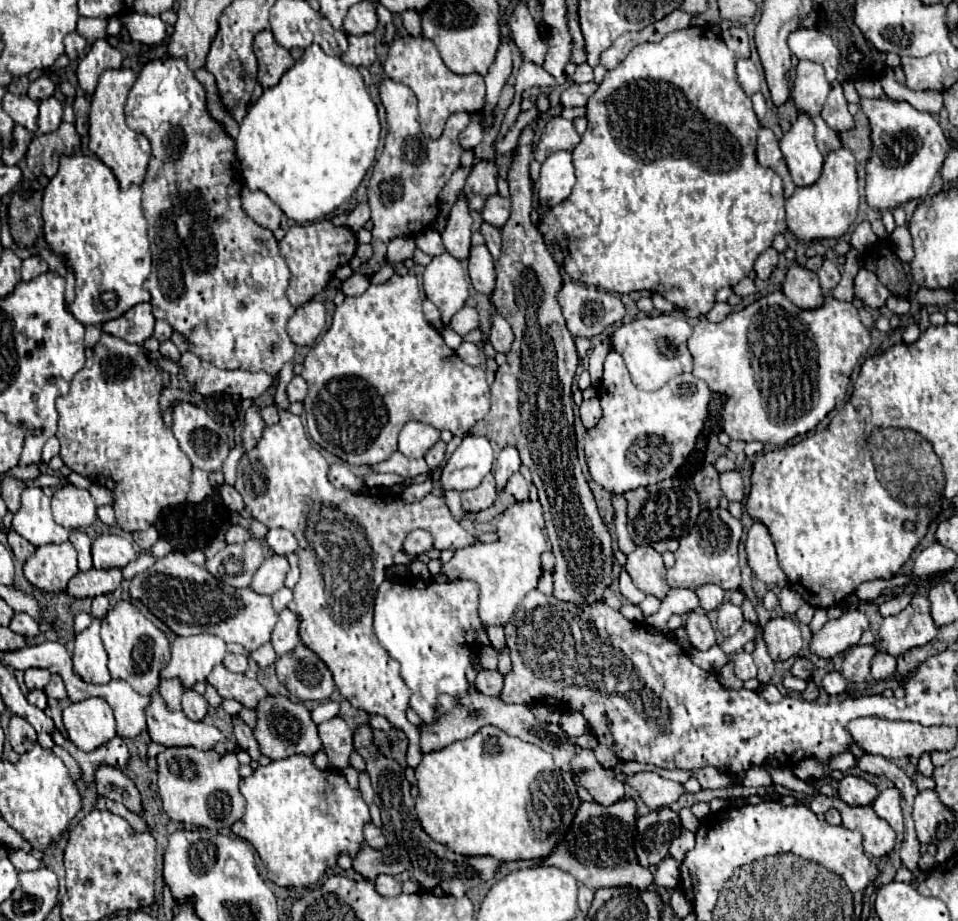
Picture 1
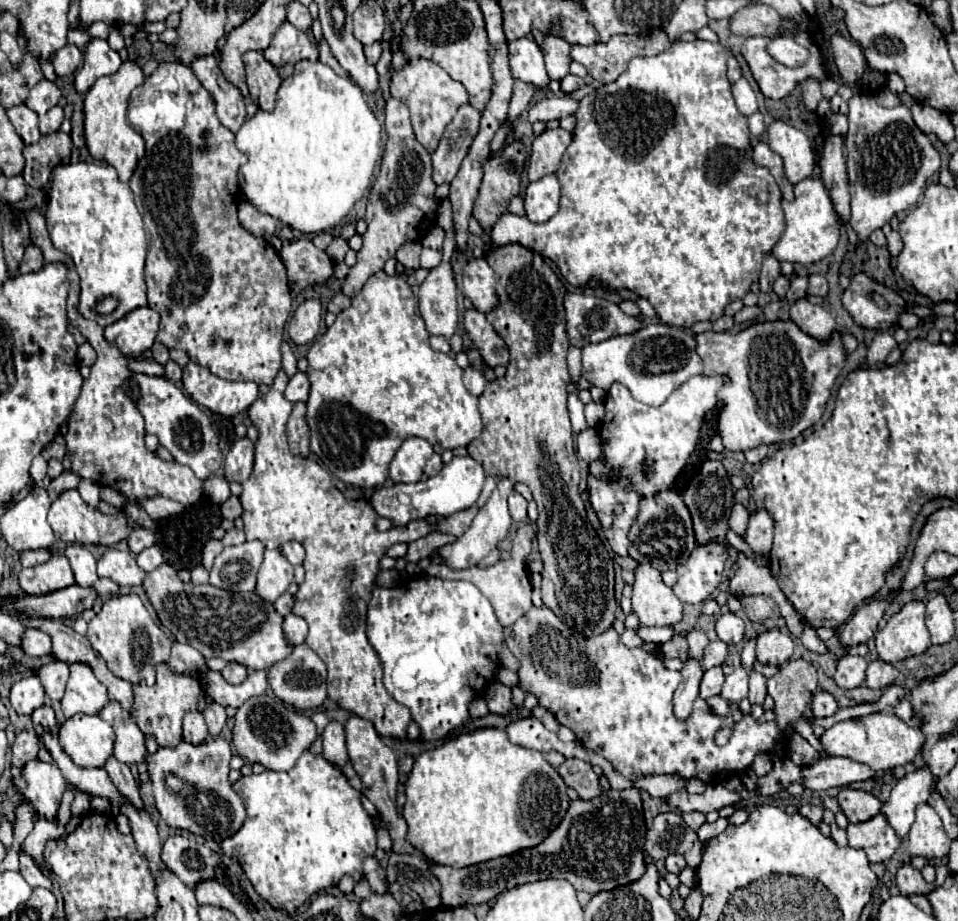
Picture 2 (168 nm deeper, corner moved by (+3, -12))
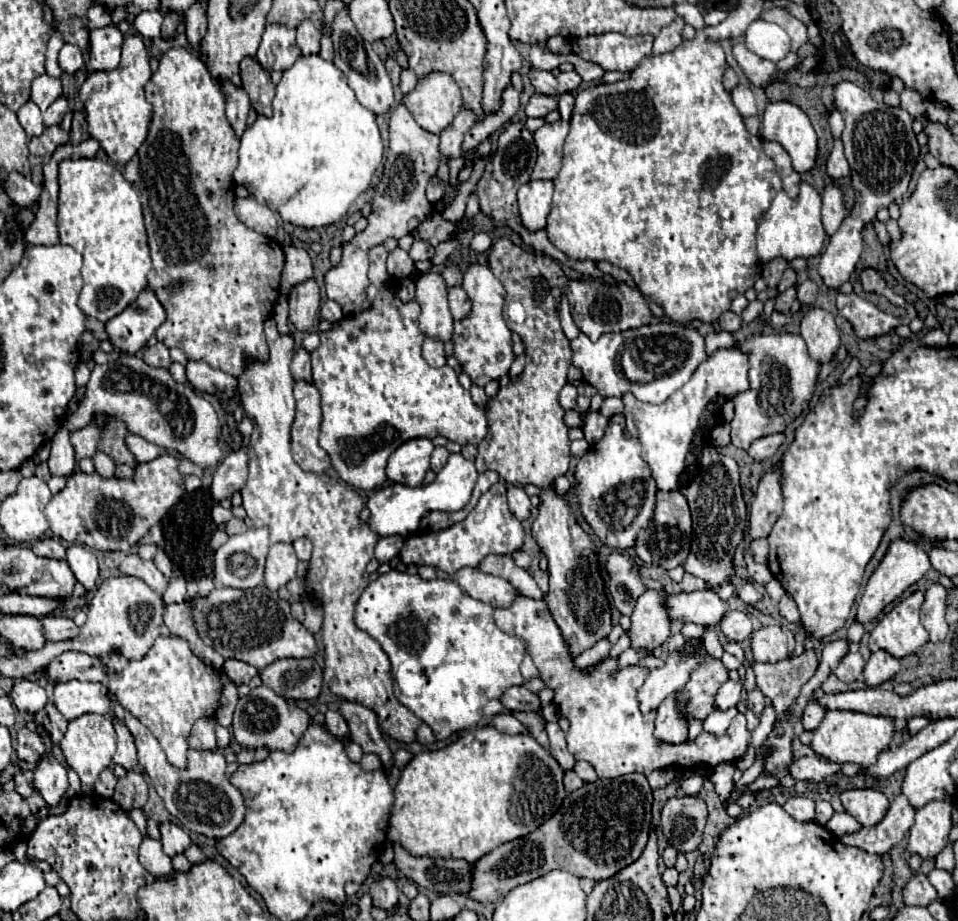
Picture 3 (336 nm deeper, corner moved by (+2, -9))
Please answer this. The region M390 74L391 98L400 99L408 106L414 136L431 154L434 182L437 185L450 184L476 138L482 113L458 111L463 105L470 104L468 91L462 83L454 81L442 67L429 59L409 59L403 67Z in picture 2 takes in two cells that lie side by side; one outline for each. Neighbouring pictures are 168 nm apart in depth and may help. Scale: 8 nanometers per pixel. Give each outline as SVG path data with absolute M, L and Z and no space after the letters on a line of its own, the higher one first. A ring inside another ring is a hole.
M412 58L398 70L393 70L390 78L391 98L400 99L406 103L410 111L410 119L414 136L429 154L440 144L444 130L454 119L460 107L470 104L468 91L462 83L454 81L436 63L424 58Z
M458 111L450 121L438 148L431 154L433 178L437 185L450 184L454 180L480 129L481 119L480 111Z

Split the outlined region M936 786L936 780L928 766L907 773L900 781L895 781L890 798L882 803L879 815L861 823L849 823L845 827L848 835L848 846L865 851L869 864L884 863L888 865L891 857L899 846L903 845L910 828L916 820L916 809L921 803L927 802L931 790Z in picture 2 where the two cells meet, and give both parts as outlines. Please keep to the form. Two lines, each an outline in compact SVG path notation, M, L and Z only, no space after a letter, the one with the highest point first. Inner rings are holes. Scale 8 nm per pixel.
M925 766L895 781L890 798L882 803L879 814L884 815L902 842L906 841L916 820L916 809L921 803L927 802L935 786L936 780L928 766Z
M882 814L861 823L848 822L845 830L848 835L848 846L864 850L869 864L888 865L895 851L903 845Z

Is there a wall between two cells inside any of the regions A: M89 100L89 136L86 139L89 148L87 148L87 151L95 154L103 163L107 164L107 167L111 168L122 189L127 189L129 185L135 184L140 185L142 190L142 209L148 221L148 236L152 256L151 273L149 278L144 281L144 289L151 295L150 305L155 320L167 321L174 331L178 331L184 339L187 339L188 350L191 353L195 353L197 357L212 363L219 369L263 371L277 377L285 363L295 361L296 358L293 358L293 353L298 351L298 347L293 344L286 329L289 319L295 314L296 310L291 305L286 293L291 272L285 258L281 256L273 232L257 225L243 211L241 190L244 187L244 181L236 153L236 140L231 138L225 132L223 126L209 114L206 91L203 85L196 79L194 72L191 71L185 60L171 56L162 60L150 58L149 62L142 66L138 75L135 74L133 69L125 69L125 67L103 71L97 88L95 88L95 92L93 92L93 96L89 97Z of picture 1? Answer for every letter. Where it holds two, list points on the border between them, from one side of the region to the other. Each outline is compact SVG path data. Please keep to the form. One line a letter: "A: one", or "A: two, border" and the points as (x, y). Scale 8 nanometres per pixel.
A: two, border (138, 75), (130, 86), (123, 112), (125, 122), (149, 141), (151, 152), (140, 184)

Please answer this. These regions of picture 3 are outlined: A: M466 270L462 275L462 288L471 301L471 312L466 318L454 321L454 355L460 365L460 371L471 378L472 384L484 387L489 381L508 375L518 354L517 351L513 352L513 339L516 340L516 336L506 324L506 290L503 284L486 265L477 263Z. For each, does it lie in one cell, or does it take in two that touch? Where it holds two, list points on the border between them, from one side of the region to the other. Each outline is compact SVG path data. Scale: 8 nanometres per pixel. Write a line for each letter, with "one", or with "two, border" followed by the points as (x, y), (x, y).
A: one

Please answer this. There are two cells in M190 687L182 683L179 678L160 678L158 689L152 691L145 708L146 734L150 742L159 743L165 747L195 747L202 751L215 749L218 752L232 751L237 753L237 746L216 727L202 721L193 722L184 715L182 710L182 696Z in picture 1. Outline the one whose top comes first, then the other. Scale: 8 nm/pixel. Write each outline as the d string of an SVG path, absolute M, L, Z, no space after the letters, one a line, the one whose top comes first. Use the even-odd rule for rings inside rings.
M160 678L156 691L163 698L168 711L182 710L182 696L190 687L182 683L179 678Z
M152 691L149 696L149 702L145 708L146 715L146 734L150 742L159 743L165 747L195 747L202 751L215 749L218 752L232 751L237 753L237 746L216 727L205 724L202 721L193 722L184 715L183 710L176 712L168 711L163 698L157 691Z

